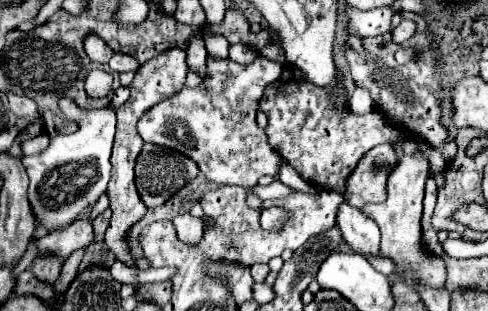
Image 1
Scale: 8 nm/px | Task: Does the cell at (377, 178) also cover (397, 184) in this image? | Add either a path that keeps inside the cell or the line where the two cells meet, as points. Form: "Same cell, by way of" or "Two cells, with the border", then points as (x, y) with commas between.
Two cells, with the border (362, 209), (368, 203), (381, 203), (387, 199), (387, 180), (389, 179), (389, 174), (393, 172), (393, 168), (397, 167), (399, 157)

